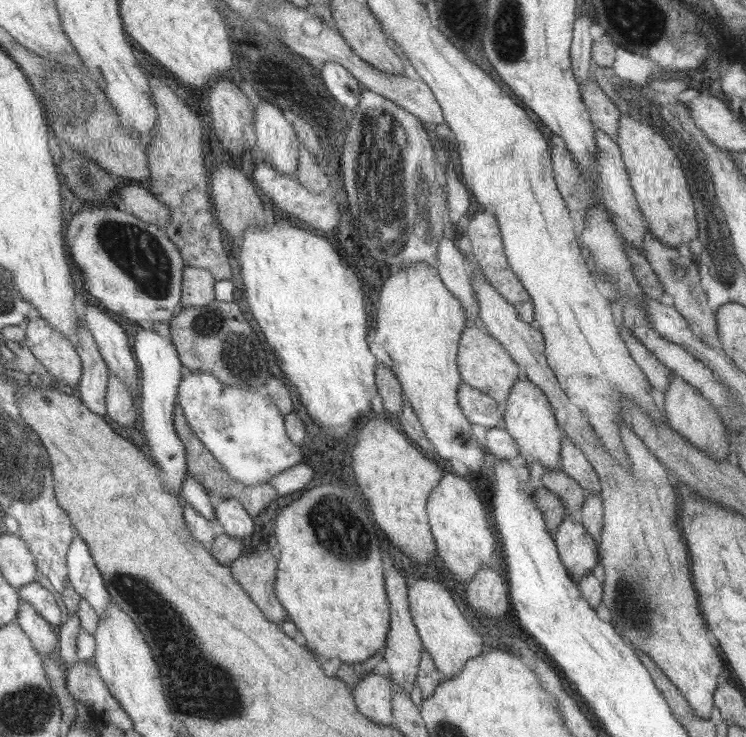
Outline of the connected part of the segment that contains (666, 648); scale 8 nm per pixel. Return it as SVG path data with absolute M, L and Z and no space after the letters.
M469 258L469 262L471 262L471 276L475 280L475 292L477 292L477 300L479 300L479 308L481 308L479 310L481 322L487 326L489 334L493 338L497 338L509 350L509 354L519 362L519 366L523 366L527 370L527 378L545 392L545 396L551 402L551 408L555 412L557 424L565 430L567 438L585 454L585 458L589 460L589 464L593 466L593 470L599 476L599 484L601 484L599 492L601 492L601 502L603 502L603 526L601 526L601 536L599 536L599 554L601 554L601 566L603 566L603 574L605 574L601 602L611 612L609 624L615 626L617 634L621 634L621 638L625 638L625 642L629 642L631 648L645 652L657 664L657 668L675 684L675 688L679 688L679 692L683 694L687 704L695 710L695 714L701 720L709 720L711 718L709 712L715 704L713 690L717 688L717 678L723 672L723 660L717 656L711 640L705 636L705 622L697 610L699 596L697 596L693 576L691 576L689 548L681 540L683 532L679 532L679 526L677 526L679 524L677 498L675 498L673 486L669 484L671 478L667 478L667 474L665 474L667 470L663 470L663 466L653 458L653 454L641 442L641 438L629 430L629 422L625 418L621 420L621 440L623 440L625 452L629 456L629 464L617 462L605 450L603 442L595 434L595 428L589 424L587 416L569 400L567 392L557 382L555 372L547 364L543 334L539 330L533 330L533 326L529 322L521 320L521 312L517 312L515 306L509 304L507 298L487 280L487 276L479 268L477 260Z

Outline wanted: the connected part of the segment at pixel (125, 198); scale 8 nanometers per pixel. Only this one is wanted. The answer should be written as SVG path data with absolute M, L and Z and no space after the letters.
M129 184L123 190L119 190L119 196L121 208L129 208L131 214L135 214L137 218L157 224L159 228L167 228L167 224L171 222L173 210L167 204L163 204L159 196L155 196L151 190L137 184Z

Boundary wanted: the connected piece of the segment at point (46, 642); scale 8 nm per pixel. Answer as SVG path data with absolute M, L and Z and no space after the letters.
M21 598L21 612L19 612L19 624L25 630L25 634L33 640L33 646L41 656L49 656L55 646L59 644L59 632L55 626L51 626L35 606L31 606L27 600Z

